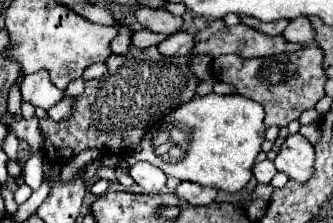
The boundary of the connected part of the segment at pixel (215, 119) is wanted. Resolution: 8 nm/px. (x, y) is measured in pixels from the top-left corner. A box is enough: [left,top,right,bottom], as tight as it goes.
[125,93,265,193]

